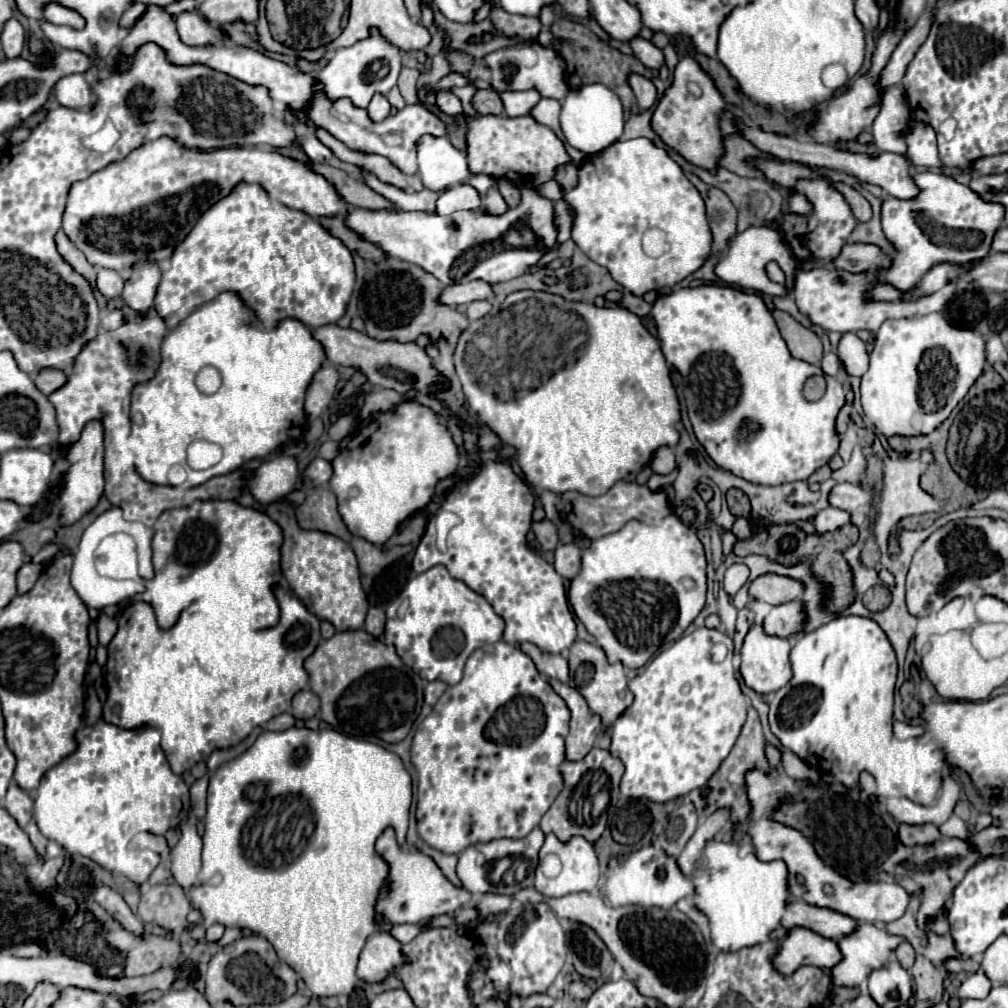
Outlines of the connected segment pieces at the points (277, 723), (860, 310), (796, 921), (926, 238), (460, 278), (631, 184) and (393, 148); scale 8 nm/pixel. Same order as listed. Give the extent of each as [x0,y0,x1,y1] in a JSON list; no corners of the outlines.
[[264,714,294,730],[792,266,956,334],[782,900,856,940],[882,172,1004,288],[346,188,558,286],[562,138,712,296],[312,100,446,174]]

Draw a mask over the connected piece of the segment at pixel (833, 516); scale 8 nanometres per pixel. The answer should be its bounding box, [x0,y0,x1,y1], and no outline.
[814,508,850,534]

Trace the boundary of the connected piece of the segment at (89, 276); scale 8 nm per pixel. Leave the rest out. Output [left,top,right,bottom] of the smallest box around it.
[56,230,96,288]

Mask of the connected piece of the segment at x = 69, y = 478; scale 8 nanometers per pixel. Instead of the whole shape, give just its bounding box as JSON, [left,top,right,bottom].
[60,420,104,524]

